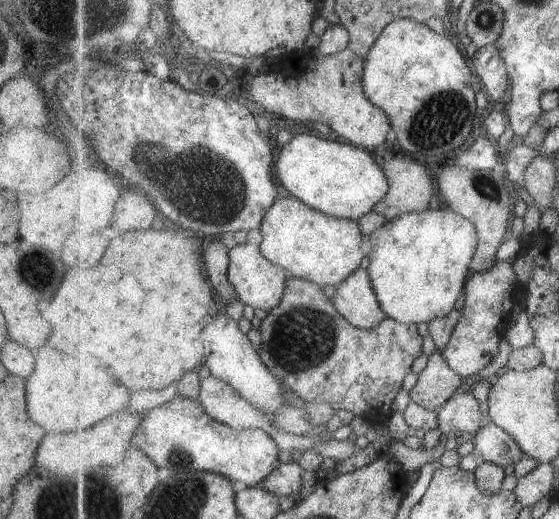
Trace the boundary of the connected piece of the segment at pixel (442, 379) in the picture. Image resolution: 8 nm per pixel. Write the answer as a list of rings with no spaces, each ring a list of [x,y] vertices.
[[[435,350],[428,359],[428,366],[418,375],[418,382],[412,388],[410,398],[412,402],[429,410],[440,411],[455,395],[455,391],[463,385],[462,376],[450,367],[441,352]]]

